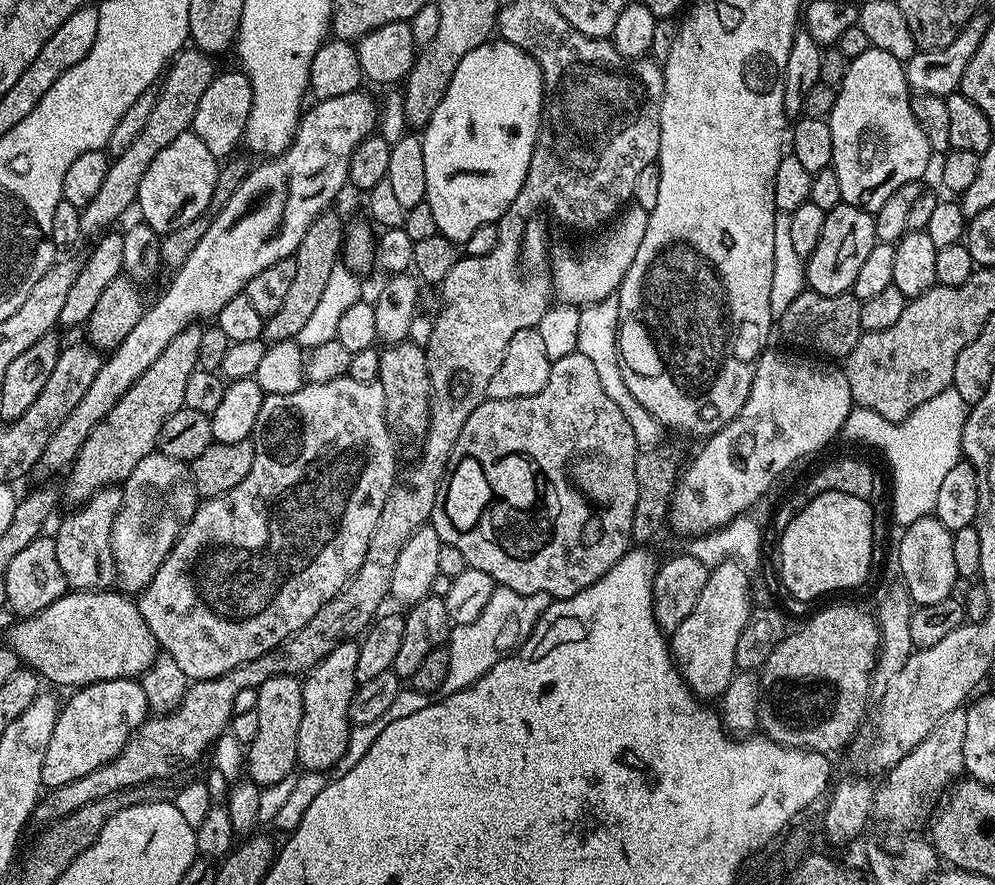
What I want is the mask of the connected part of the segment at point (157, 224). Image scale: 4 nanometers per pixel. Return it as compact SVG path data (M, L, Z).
M190 130L178 134L178 138L150 162L146 174L142 174L136 195L136 204L144 219L141 221L157 234L167 234L194 222L194 218L209 211L219 173L218 158L206 150L202 138Z

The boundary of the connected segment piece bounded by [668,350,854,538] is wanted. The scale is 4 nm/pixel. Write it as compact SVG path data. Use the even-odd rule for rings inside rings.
M771 350L761 352L760 359L756 361L756 377L752 383L750 394L746 398L746 406L742 406L740 413L737 414L725 428L707 437L707 439L703 441L704 449L689 462L688 469L686 469L685 472L683 469L683 471L679 473L676 489L672 495L672 507L668 509L668 520L670 521L670 526L672 524L676 531L681 532L684 536L688 536L687 538L695 538L706 532L713 532L715 528L722 528L724 525L730 523L734 517L745 515L745 513L749 511L748 507L750 507L751 504L758 503L759 500L771 490L772 483L774 483L795 460L800 460L803 456L810 455L811 452L822 451L836 435L839 437L841 433L843 433L847 416L851 414L854 409L852 395L850 394L850 382L846 382L846 374L844 373L843 367L836 365L835 368L835 366L832 365L835 363L825 362L823 359L813 358L808 354L792 352L771 352Z

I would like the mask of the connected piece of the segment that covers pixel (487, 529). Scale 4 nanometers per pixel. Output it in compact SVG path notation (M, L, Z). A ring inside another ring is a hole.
M577 351L571 352L566 354L566 358L558 358L552 361L550 378L546 382L546 386L542 386L542 390L538 390L538 394L530 394L526 398L502 398L501 400L489 400L486 398L478 406L478 410L474 410L474 414L470 414L470 418L466 418L466 426L462 426L462 434L458 434L458 442L454 442L454 450L450 454L450 462L448 463L448 469L444 472L444 480L438 486L438 498L434 498L434 510L432 511L430 526L438 534L441 544L454 546L454 550L459 550L462 558L466 558L468 567L474 570L482 570L482 574L490 574L492 581L501 588L518 590L518 594L538 594L541 592L550 598L573 596L582 590L586 590L586 586L598 582L598 578L602 578L608 573L624 557L624 553L629 551L630 541L632 540L632 523L634 522L634 502L638 502L638 478L634 478L634 462L637 455L638 445L634 438L634 430L630 430L630 422L626 422L626 417L622 414L622 410L618 410L618 405L614 403L614 398L610 398L606 395L606 390L602 390L602 382L598 382L598 374L594 370L594 362L590 362L590 358L586 358L586 354Z

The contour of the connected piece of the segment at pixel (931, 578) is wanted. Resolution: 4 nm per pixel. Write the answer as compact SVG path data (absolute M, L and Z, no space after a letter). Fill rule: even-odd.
M934 515L918 518L913 524L907 525L900 536L900 545L896 548L896 564L900 567L902 586L907 589L916 606L934 606L934 602L942 602L953 595L952 592L958 583L956 567L954 566L954 542L952 541L952 531Z

